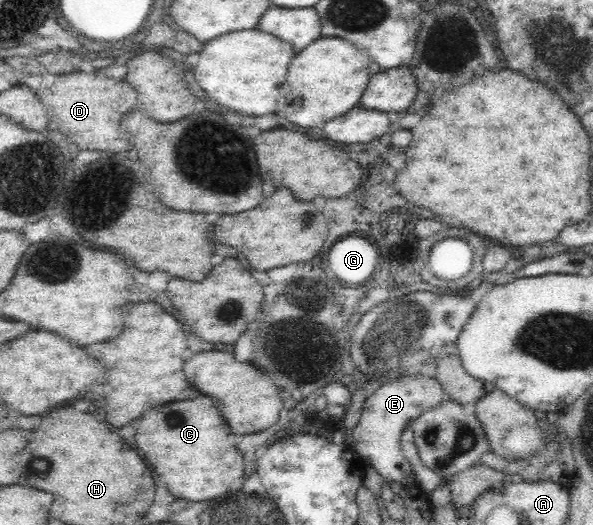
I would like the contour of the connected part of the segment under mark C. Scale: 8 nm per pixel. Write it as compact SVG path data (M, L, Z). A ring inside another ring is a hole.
M209 397L171 401L153 407L137 419L137 433L135 433L135 441L139 449L145 453L153 471L157 471L165 479L167 489L175 497L189 501L215 499L221 493L225 493L235 479L243 477L243 455L239 455L239 451L229 445L227 437L229 437L229 425L225 423L225 419L221 417L221 413L217 411L215 403Z

